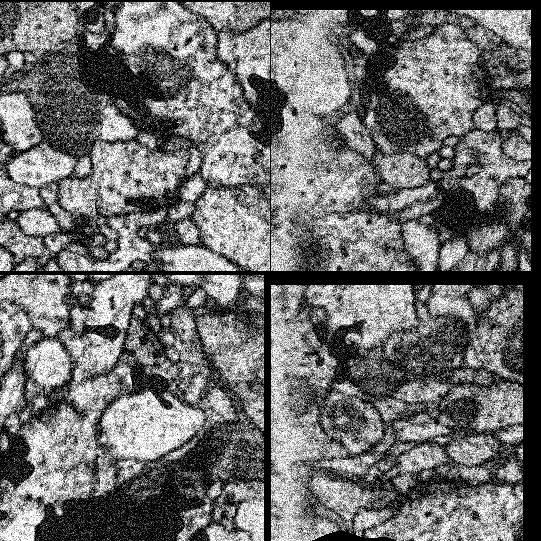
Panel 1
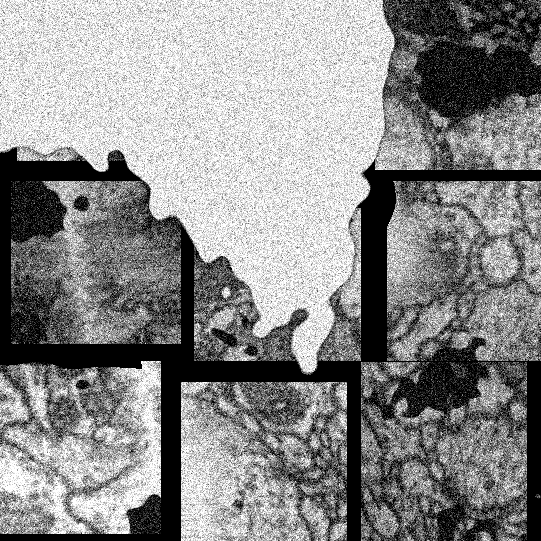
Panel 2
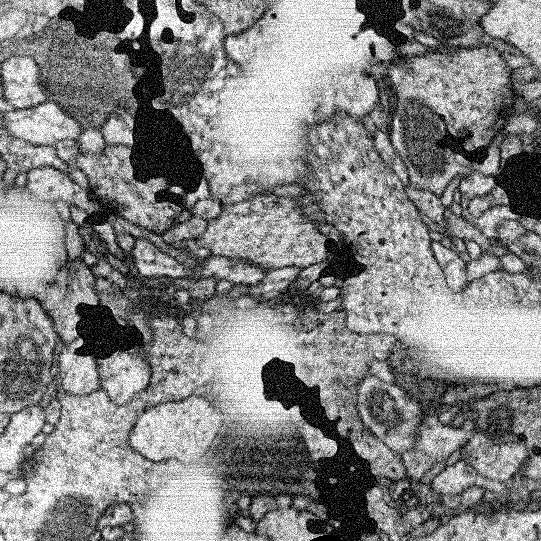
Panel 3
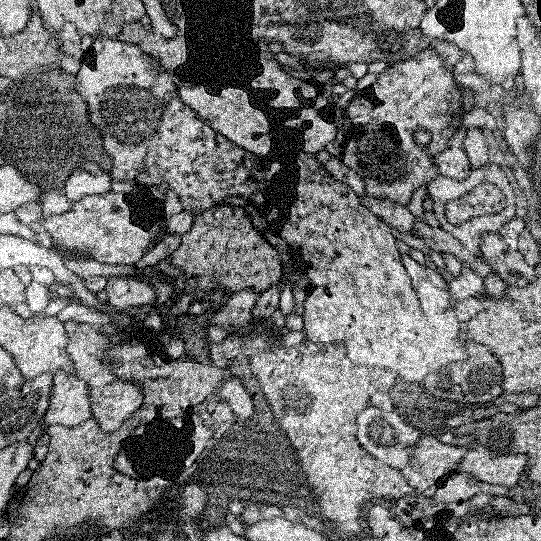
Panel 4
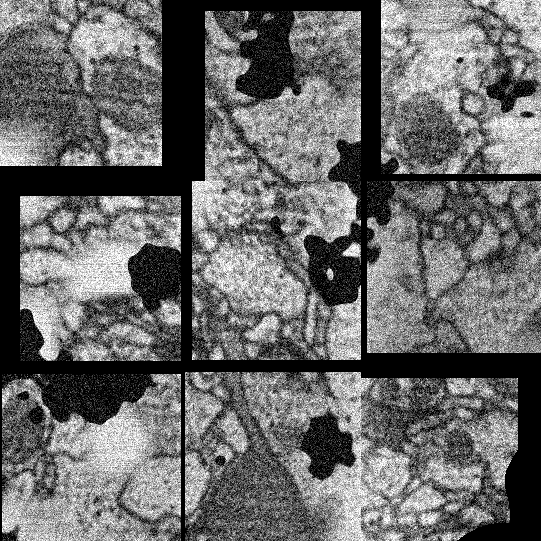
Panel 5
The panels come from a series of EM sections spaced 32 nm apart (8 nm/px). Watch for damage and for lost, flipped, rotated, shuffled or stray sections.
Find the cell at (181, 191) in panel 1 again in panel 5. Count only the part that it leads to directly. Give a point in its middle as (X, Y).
(207, 241)

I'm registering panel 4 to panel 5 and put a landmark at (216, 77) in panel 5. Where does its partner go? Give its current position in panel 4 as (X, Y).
(163, 65)

